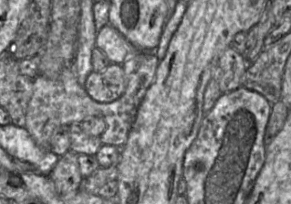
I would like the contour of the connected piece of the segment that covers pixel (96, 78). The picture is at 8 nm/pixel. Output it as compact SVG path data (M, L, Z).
M110 63L103 71L92 71L83 88L97 102L110 103L115 101L126 88L126 78L122 65Z

